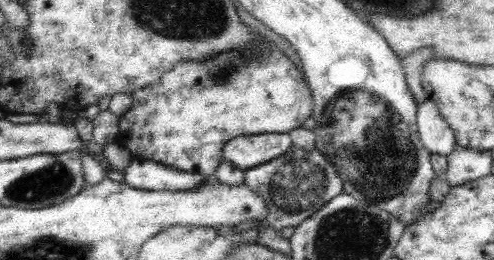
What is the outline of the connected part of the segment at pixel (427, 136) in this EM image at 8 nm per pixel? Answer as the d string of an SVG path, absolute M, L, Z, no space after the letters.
M431 99L417 106L416 121L421 142L430 154L447 157L456 147L451 127Z

